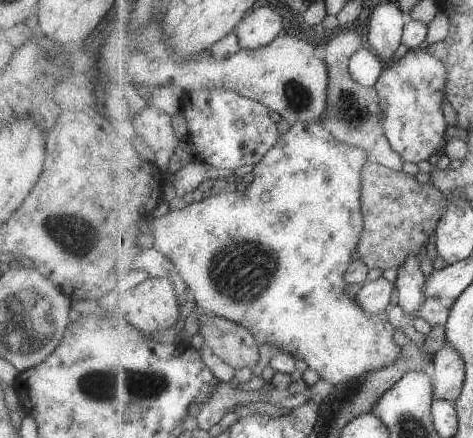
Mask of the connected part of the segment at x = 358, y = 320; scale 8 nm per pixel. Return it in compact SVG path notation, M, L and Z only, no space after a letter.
M298 122L292 125L286 134L282 134L279 142L267 153L267 156L254 166L252 170L254 180L248 186L238 186L231 193L210 195L199 202L186 205L182 210L169 211L160 218L150 219L146 229L146 240L173 263L176 272L186 283L191 297L204 311L244 326L252 332L259 344L273 343L278 350L298 356L308 364L310 369L318 372L322 379L328 380L333 387L347 384L348 381L358 381L360 377L367 376L368 373L375 373L376 370L392 365L399 360L399 355L403 352L402 347L396 346L392 340L395 328L392 328L385 313L368 315L359 303L355 302L355 298L346 296L348 284L344 274L356 258L356 250L364 231L362 172L367 162L365 149L339 142L330 131L321 126L320 122Z

